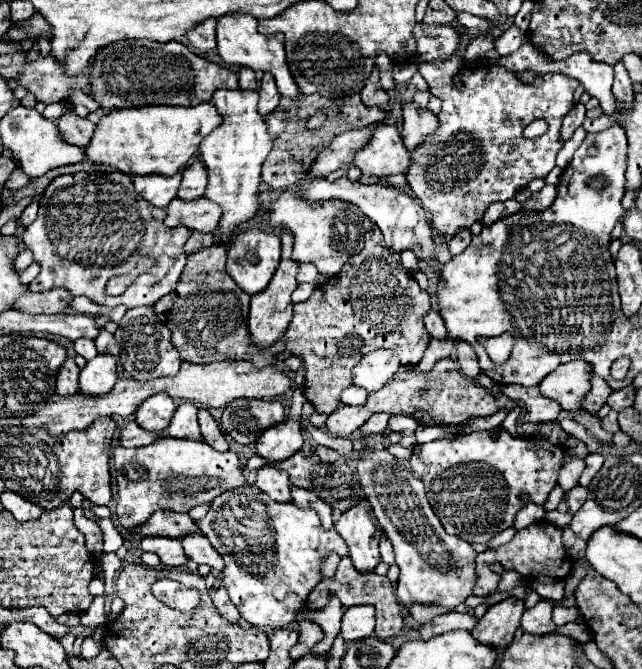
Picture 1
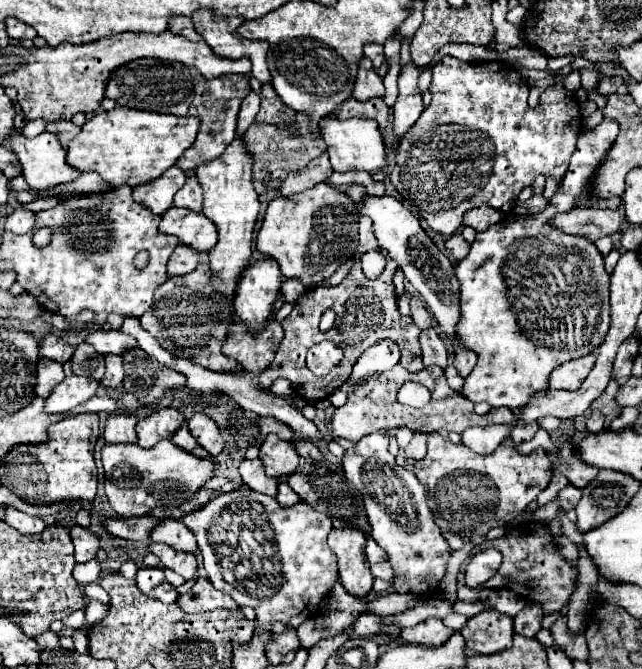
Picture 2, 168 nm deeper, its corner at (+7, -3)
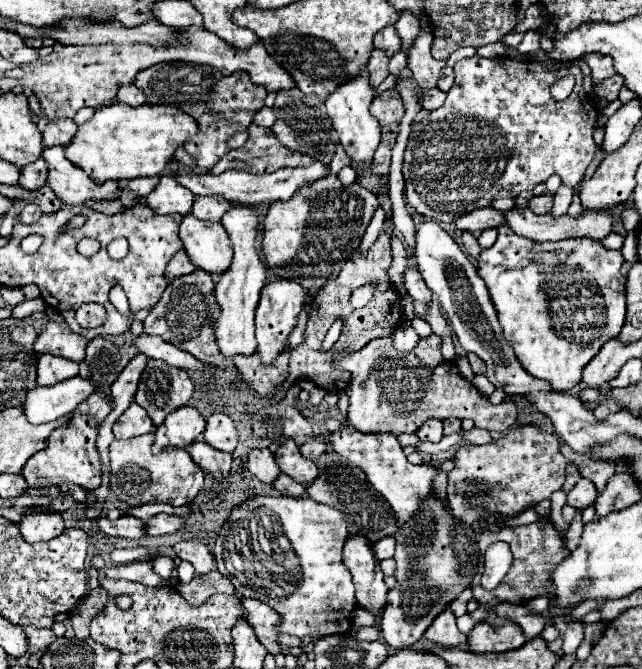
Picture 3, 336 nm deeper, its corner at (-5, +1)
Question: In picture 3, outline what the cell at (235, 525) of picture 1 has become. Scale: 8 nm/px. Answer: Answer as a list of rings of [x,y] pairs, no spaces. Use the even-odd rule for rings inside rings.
[[[258,495],[244,501],[240,507],[234,507],[228,523],[222,527],[216,545],[214,559],[218,571],[230,577],[232,585],[242,597],[256,597],[268,603],[278,615],[278,627],[282,633],[298,635],[298,637],[326,637],[326,635],[346,635],[352,627],[352,611],[356,609],[354,599],[354,583],[350,571],[342,565],[342,545],[348,537],[348,529],[340,511],[328,505],[320,505],[310,497],[294,499],[294,497],[268,497]],[[264,527],[280,527],[284,535],[288,535],[290,549],[272,549],[272,553],[264,553],[258,535],[264,535]]]

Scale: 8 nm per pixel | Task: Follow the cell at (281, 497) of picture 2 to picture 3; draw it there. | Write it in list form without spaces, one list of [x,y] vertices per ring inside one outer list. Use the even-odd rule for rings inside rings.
[[[280,473],[272,485],[274,485],[274,489],[278,489],[282,495],[288,495],[288,497],[304,497],[304,493],[306,493],[306,485],[296,483],[292,477],[288,477],[284,473]]]

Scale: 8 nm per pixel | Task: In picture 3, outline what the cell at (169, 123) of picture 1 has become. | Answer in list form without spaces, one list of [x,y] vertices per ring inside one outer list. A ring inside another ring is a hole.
[[[114,101],[108,107],[96,109],[92,119],[78,127],[72,143],[66,145],[66,159],[76,167],[82,167],[82,171],[96,183],[108,179],[128,181],[136,177],[152,177],[162,173],[164,165],[174,159],[174,151],[184,145],[186,139],[196,135],[196,131],[196,121],[180,109],[166,105],[130,107]]]

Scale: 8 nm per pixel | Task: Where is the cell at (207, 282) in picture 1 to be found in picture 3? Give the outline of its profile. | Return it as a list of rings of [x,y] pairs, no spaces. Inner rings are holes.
[[[198,269],[168,283],[158,305],[144,319],[144,331],[146,335],[156,335],[164,339],[166,343],[180,347],[182,351],[188,351],[190,355],[194,355],[196,359],[204,363],[220,365],[224,357],[218,351],[218,343],[214,335],[214,313],[218,315],[218,305],[214,297],[214,281],[210,273]]]

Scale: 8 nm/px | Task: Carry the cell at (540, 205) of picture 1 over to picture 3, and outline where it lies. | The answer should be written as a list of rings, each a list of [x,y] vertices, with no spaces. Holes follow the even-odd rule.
[[[544,193],[544,195],[540,195],[540,197],[532,197],[532,199],[528,201],[528,207],[530,207],[530,211],[536,213],[536,215],[548,213],[548,211],[552,209],[552,193]]]

